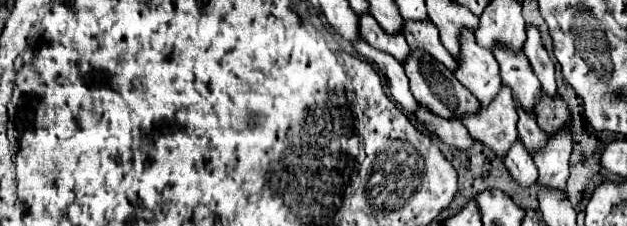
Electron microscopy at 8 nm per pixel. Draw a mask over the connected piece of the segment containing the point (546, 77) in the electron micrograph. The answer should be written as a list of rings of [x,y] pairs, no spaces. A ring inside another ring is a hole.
[[[535,26],[527,28],[527,42],[525,42],[523,52],[529,58],[529,64],[531,64],[533,72],[535,72],[535,76],[541,82],[541,90],[547,96],[555,96],[557,88],[555,88],[555,76],[553,76],[553,72],[555,72],[553,62],[551,62],[551,58],[547,54],[545,46],[541,44],[541,36],[539,36]]]

